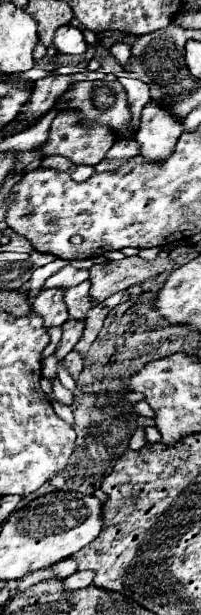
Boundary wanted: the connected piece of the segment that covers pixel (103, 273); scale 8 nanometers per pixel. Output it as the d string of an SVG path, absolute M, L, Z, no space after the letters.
M132 256L120 262L94 264L90 268L90 280L92 280L90 296L96 302L102 302L116 292L122 292L134 284L142 284L158 274L172 272L174 268L176 264L168 256L160 256L156 260L144 260L140 256Z

